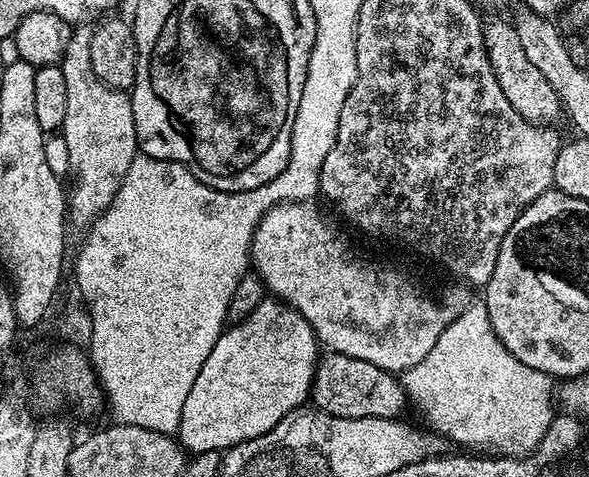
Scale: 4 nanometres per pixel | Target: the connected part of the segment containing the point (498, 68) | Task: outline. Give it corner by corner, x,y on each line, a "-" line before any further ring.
489,22
482,27
486,55
492,64
492,72
496,72
496,80
500,80
500,88
504,96
508,96
508,104
524,116
524,120
535,124
550,124
560,114
560,103
552,84
544,80
544,75
528,61
524,47
520,45
520,36
516,36
516,28
509,22

